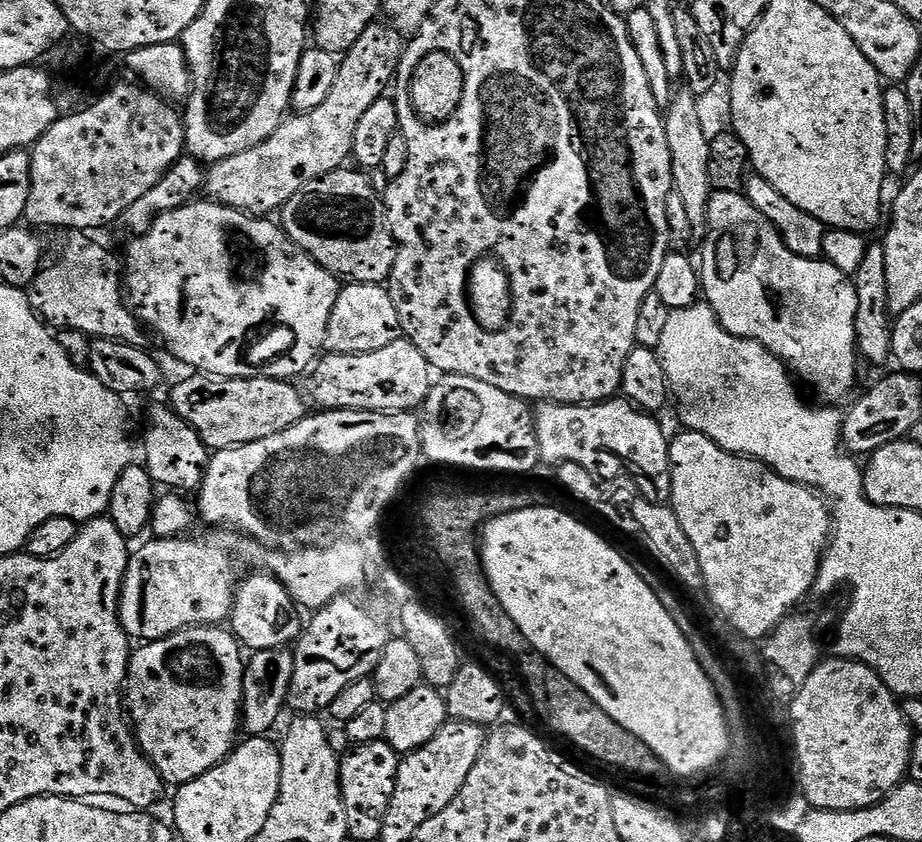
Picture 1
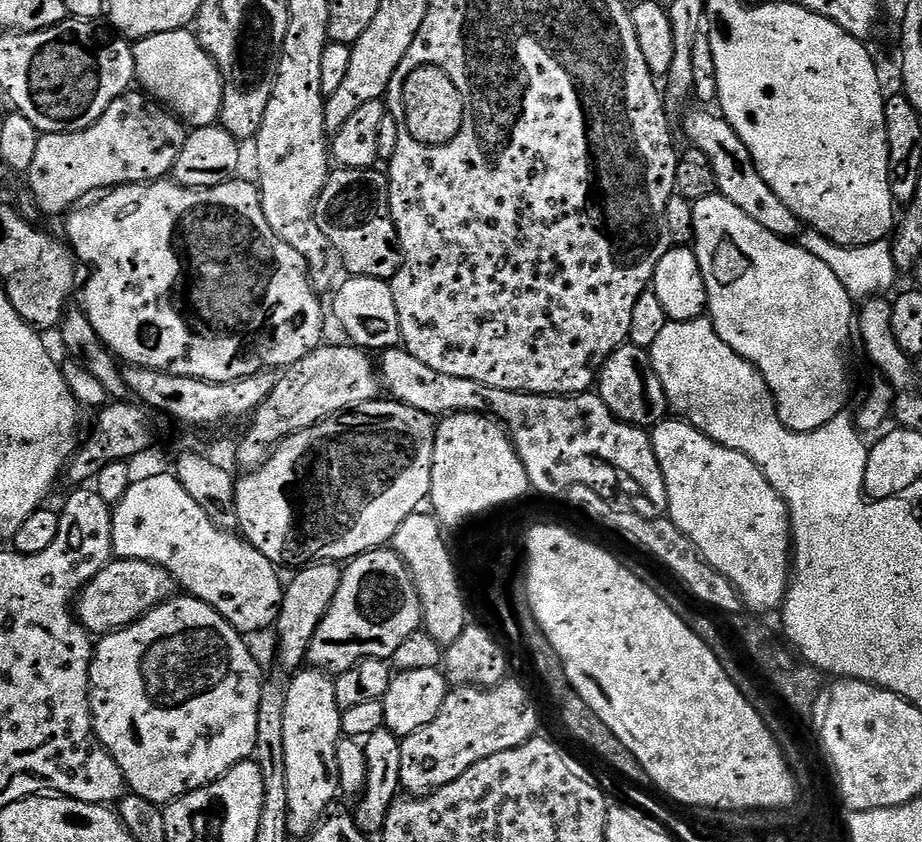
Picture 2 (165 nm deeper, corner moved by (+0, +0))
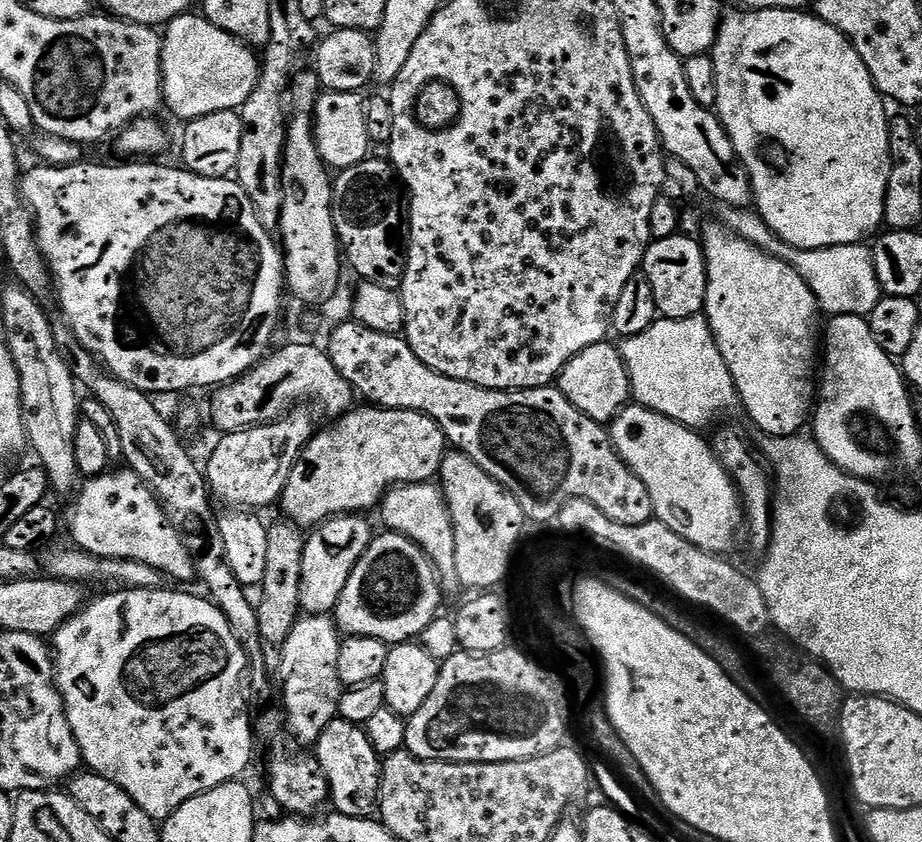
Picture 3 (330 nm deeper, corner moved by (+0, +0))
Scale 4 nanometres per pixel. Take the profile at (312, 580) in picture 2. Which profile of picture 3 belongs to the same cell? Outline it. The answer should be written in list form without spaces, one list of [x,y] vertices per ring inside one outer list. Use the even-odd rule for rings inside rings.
[[[364,514],[332,516],[324,523],[315,525],[307,533],[302,554],[300,587],[300,606],[305,613],[322,616],[335,609],[342,590],[346,590],[346,582],[350,582],[354,566],[358,566],[362,554],[372,545],[374,531],[372,532],[371,526],[368,525],[368,518]]]

